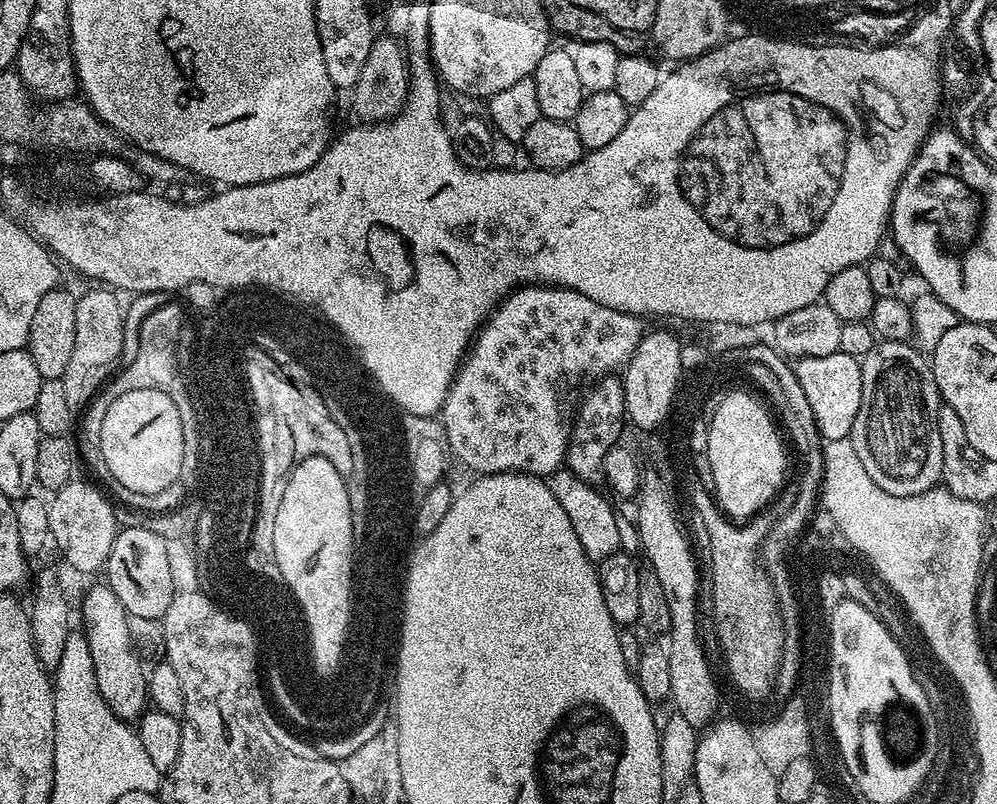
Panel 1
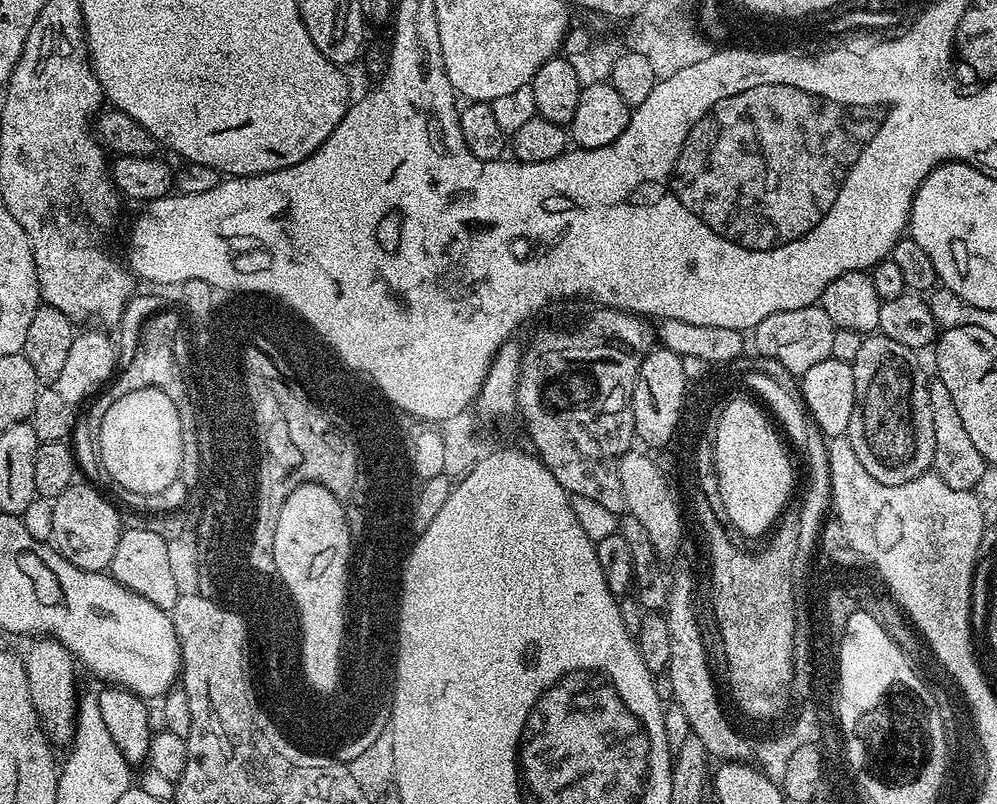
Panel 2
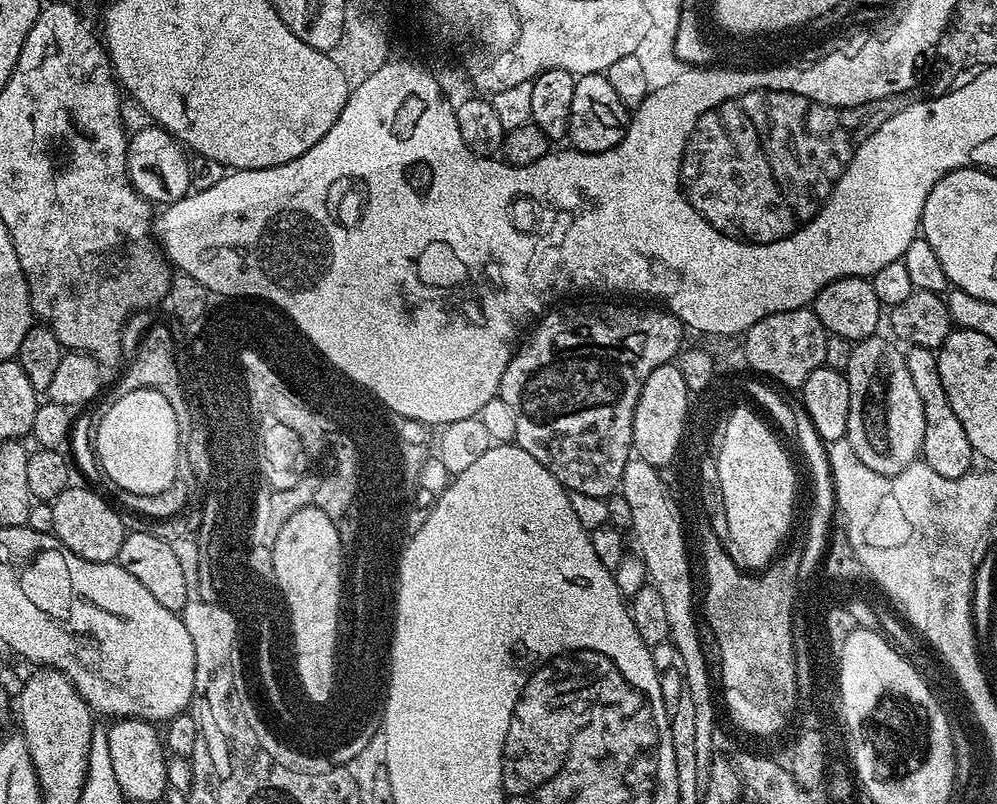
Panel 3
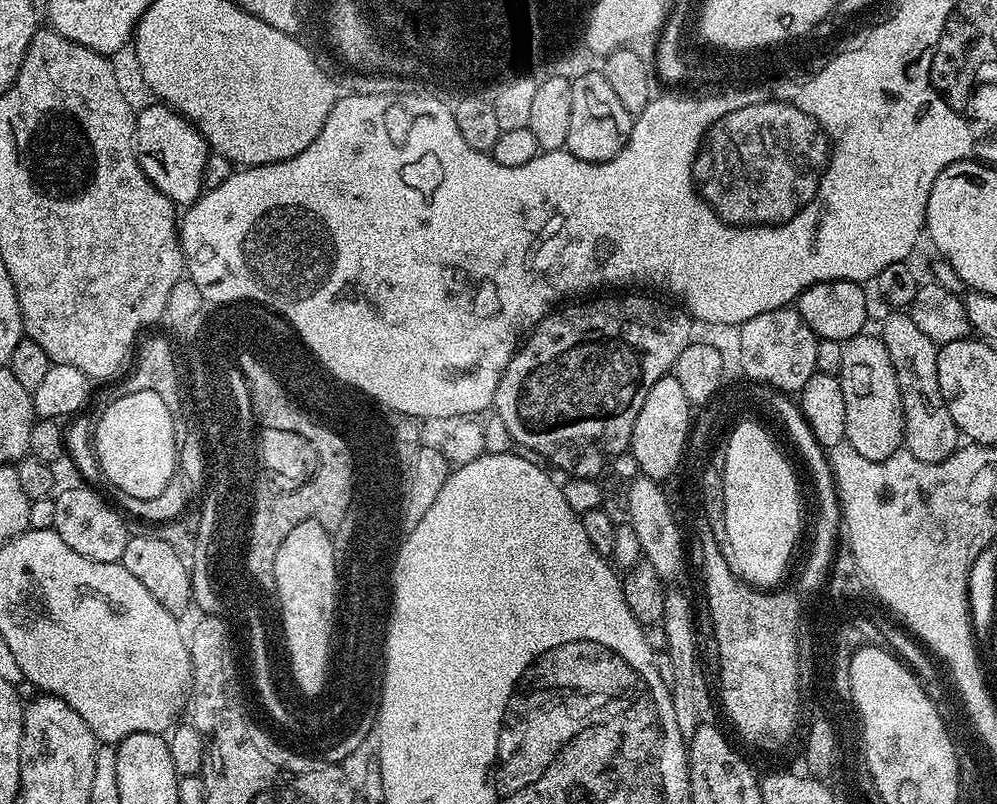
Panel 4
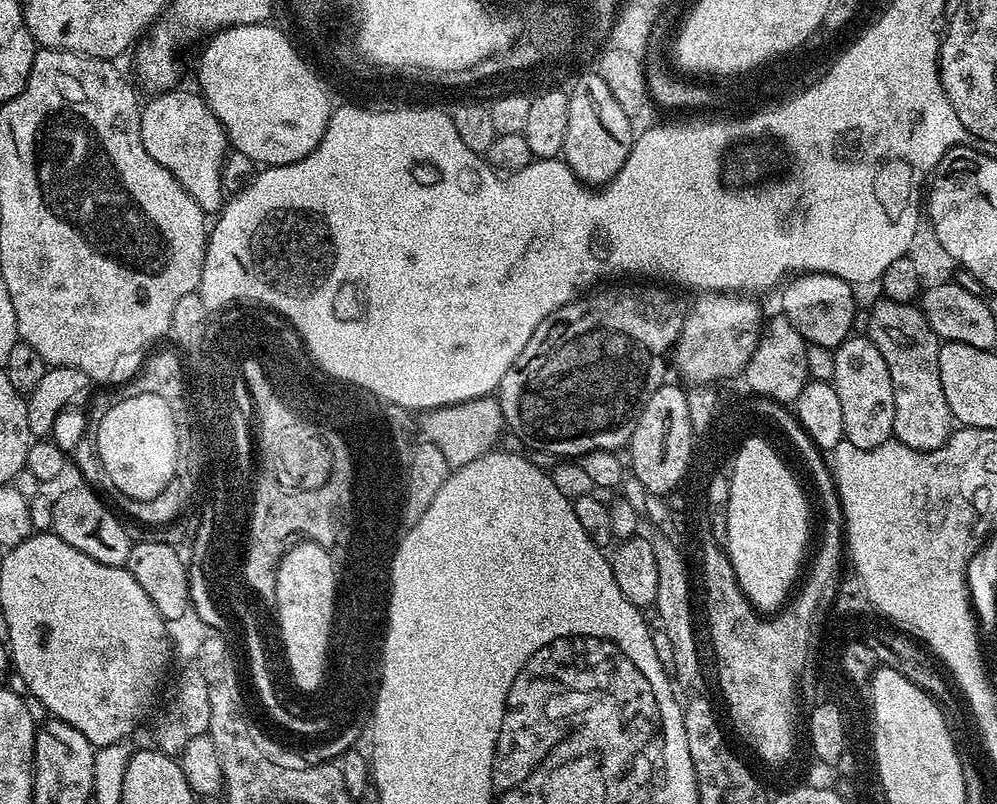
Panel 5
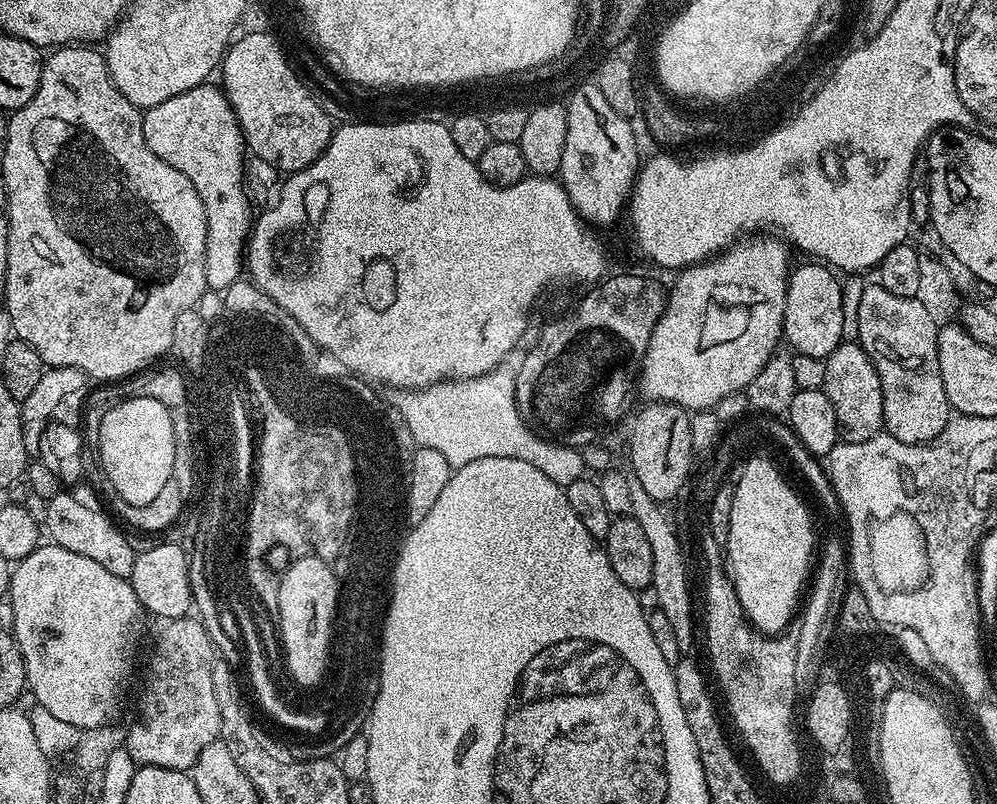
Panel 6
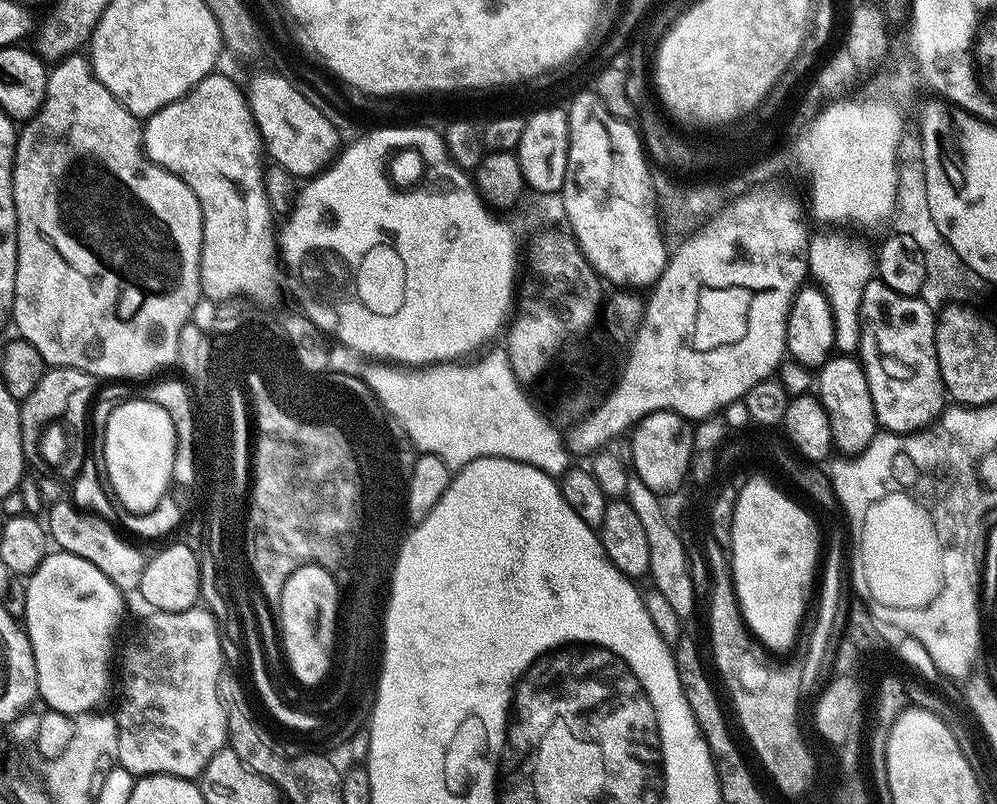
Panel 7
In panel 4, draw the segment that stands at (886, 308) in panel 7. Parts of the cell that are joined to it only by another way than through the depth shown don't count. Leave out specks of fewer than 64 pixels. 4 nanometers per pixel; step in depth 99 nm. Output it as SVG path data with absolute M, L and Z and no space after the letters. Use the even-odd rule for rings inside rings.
M896 310L888 315L892 316L885 318L878 335L890 354L890 362L898 378L904 407L903 447L911 456L918 458L918 462L942 462L954 455L962 444L962 437L954 418L950 418L950 410L946 410L946 402L938 386L938 345L914 326L907 311Z

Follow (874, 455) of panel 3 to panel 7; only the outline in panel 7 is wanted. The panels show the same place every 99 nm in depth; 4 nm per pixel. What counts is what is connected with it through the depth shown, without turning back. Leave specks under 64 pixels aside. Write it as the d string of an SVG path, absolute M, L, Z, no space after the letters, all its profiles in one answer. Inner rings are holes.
M852 354L833 355L819 368L814 380L814 392L830 418L830 434L835 451L848 458L864 452L877 436L878 425L874 414L874 398L870 398L870 386L859 359Z

